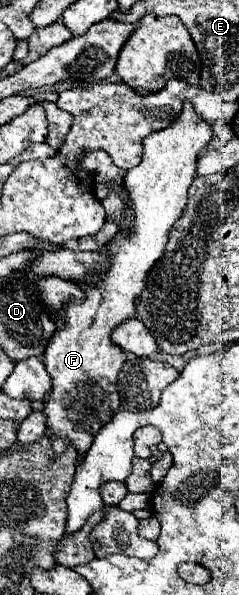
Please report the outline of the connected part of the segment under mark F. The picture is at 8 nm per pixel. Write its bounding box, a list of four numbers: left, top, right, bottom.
[44,102,212,458]

